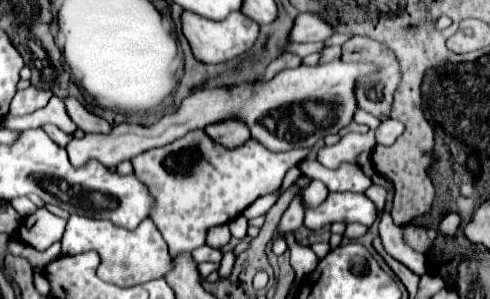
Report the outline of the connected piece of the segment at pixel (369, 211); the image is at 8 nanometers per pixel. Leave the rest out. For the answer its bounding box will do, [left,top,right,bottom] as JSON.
[305,192,379,230]

